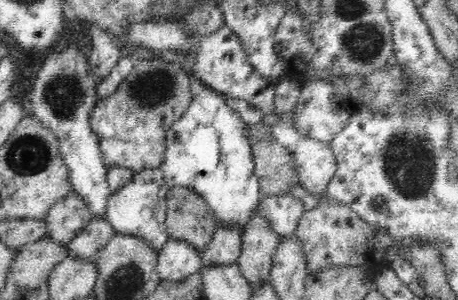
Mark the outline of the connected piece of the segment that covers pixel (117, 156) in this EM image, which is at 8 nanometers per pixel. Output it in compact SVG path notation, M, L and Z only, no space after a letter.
M176 58L137 59L132 65L130 74L123 78L117 86L116 92L97 102L92 110L91 126L99 137L99 146L106 170L112 166L130 168L139 171L159 168L163 164L166 151L166 136L170 126L180 119L193 99L190 93L190 73L186 72L180 60Z

